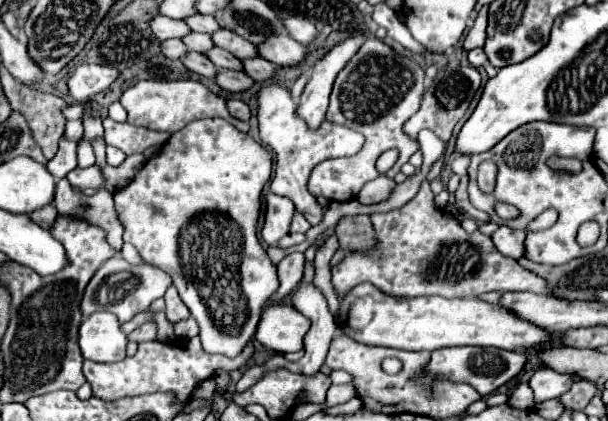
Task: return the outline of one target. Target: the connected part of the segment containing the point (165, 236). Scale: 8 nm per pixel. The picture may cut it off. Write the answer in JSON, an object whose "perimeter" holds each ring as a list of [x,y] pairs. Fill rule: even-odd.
{"perimeter":[[[200,119],[200,121],[188,123],[182,131],[174,133],[164,143],[160,153],[156,157],[148,159],[144,163],[144,167],[140,169],[140,173],[124,189],[114,193],[114,205],[116,205],[118,217],[120,217],[122,225],[124,225],[124,241],[132,243],[146,263],[160,267],[162,271],[166,271],[172,277],[172,283],[178,289],[180,299],[190,309],[192,317],[198,321],[202,347],[204,345],[208,347],[208,343],[214,343],[214,345],[210,345],[212,347],[210,351],[216,351],[216,353],[224,353],[224,355],[232,355],[234,357],[234,355],[238,355],[244,349],[244,345],[254,337],[256,325],[260,321],[262,307],[266,305],[270,295],[274,295],[274,291],[278,289],[276,265],[270,261],[270,257],[264,251],[264,245],[256,237],[256,221],[258,221],[258,213],[260,213],[260,197],[262,197],[262,189],[268,183],[270,175],[272,175],[272,157],[260,143],[256,143],[250,135],[244,135],[244,133],[236,131],[236,127],[226,123],[224,119]]]}

